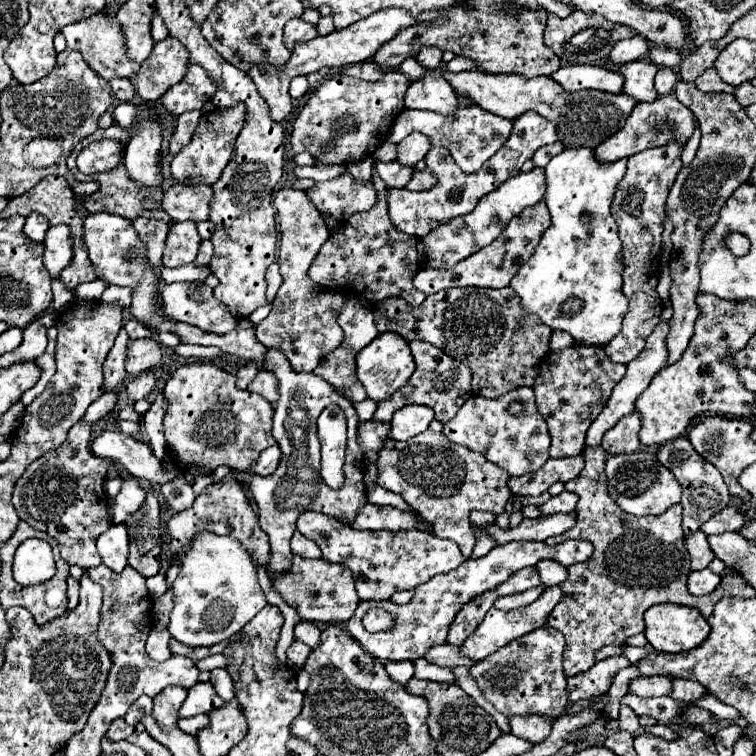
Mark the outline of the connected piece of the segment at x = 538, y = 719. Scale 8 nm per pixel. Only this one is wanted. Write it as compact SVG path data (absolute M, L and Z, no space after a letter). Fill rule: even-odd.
M513 715L509 717L511 723L511 733L519 735L521 739L529 739L529 741L543 741L547 739L555 719L545 719L541 715Z

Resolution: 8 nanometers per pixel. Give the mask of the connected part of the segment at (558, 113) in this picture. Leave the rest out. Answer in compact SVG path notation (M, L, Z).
M447 69L441 71L441 75L451 83L453 91L459 97L469 99L477 107L483 107L485 111L515 119L517 115L525 111L537 111L545 119L551 119L557 123L557 139L565 143L565 149L577 149L577 147L597 147L605 139L609 139L615 131L619 131L627 117L631 115L631 109L635 107L635 99L629 95L611 95L605 91L565 91L557 81L551 77L537 77L537 79L525 79L521 75L489 75L485 71L461 71L451 73Z

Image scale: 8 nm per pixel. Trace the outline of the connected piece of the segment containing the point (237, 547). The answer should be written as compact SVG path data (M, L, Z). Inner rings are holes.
M197 533L191 549L181 555L181 571L173 583L173 593L175 607L167 629L173 639L191 647L209 647L229 639L267 605L249 553L235 539L213 533Z

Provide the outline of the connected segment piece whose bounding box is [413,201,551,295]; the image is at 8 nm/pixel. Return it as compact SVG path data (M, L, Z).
M545 201L533 207L525 207L525 211L513 217L505 227L505 231L489 247L483 247L481 251L477 251L477 255L471 255L469 259L463 259L453 269L445 269L445 271L423 269L413 277L413 285L417 287L417 291L423 291L425 295L433 295L435 291L449 287L491 287L491 289L507 287L513 275L519 271L519 267L533 255L541 235L549 225L551 225L551 215L547 211Z

